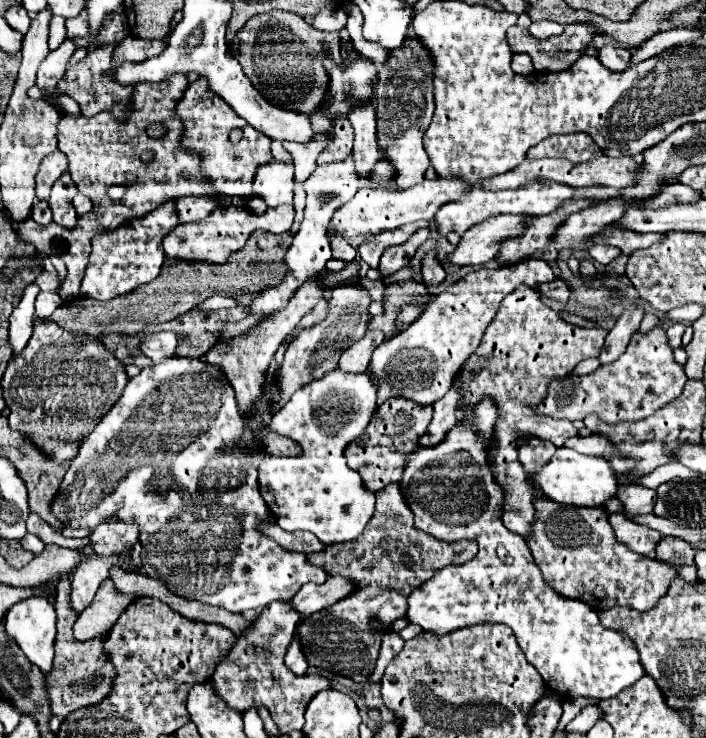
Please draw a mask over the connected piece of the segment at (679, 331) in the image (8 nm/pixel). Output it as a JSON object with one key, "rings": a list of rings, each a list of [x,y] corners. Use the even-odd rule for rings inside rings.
{"rings":[[[678,322],[678,324],[674,324],[674,326],[670,326],[670,328],[666,330],[666,334],[668,334],[668,340],[670,340],[670,344],[672,344],[674,348],[680,348],[684,330],[686,330],[686,326],[684,326],[684,324],[680,324],[680,322]]]}

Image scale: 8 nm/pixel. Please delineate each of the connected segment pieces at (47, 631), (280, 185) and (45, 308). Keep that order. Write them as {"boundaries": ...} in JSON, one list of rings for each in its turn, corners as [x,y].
{"boundaries":[[[[32,596],[26,600],[16,602],[4,616],[4,628],[8,640],[16,642],[18,648],[24,652],[24,656],[38,666],[42,672],[48,672],[52,668],[54,658],[54,636],[56,636],[56,612],[54,606],[48,602],[48,598]]],[[[272,160],[256,170],[254,192],[262,198],[270,208],[292,202],[294,190],[294,164]]],[[[40,292],[36,296],[36,306],[34,306],[34,316],[38,320],[46,320],[50,318],[50,314],[62,304],[60,296],[56,292]]]]}

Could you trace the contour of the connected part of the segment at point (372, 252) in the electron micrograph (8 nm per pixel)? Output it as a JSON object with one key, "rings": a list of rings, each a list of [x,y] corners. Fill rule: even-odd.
{"rings":[[[419,220],[410,224],[404,224],[396,230],[390,230],[390,232],[382,232],[378,236],[372,236],[372,238],[366,238],[360,248],[358,248],[358,256],[370,264],[372,268],[378,268],[378,260],[382,256],[382,252],[392,246],[392,244],[402,244],[404,240],[408,240],[418,230],[418,228],[428,227],[429,221]]]}

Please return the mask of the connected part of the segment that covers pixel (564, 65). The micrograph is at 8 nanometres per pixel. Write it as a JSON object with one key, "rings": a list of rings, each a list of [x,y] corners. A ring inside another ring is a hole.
{"rings":[[[578,22],[572,26],[566,26],[566,30],[560,36],[552,36],[548,40],[536,40],[528,34],[528,30],[522,30],[518,26],[512,26],[508,30],[508,44],[512,48],[512,52],[524,52],[532,58],[534,68],[538,72],[560,72],[560,70],[568,70],[588,48],[588,44],[598,36],[598,28],[592,26],[590,22]]]}

